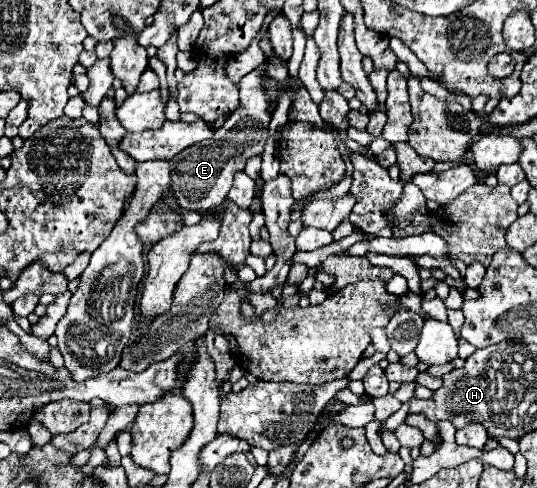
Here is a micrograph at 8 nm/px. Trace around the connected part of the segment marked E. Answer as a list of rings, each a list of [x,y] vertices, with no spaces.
[[[261,64],[259,68],[255,68],[251,74],[243,76],[241,82],[239,82],[239,100],[241,100],[241,108],[235,110],[227,122],[213,134],[211,140],[203,140],[199,144],[193,144],[191,148],[185,148],[183,152],[179,152],[179,156],[171,158],[171,190],[177,198],[177,202],[187,208],[187,210],[209,210],[217,204],[221,204],[225,198],[227,198],[227,192],[233,184],[233,176],[235,172],[243,170],[245,168],[245,162],[257,154],[263,152],[263,146],[269,138],[269,120],[271,120],[271,114],[267,112],[269,108],[269,98],[265,96],[265,92],[261,90],[261,76],[265,74],[265,64]]]

